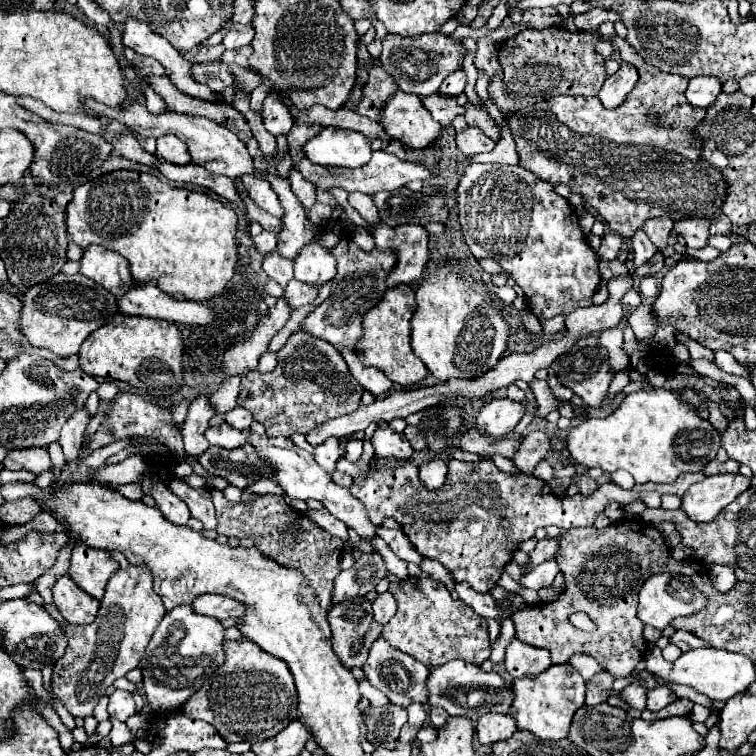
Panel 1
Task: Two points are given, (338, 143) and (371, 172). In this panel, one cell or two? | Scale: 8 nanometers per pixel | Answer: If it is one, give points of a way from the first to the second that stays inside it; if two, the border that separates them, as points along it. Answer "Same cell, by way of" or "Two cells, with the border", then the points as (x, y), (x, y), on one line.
Two cells, with the border (306, 157), (308, 161), (319, 166), (357, 169), (365, 166), (371, 160), (372, 152)

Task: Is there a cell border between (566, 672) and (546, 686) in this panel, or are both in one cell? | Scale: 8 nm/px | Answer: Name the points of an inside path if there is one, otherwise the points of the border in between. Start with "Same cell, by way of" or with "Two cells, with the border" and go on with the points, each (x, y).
Same cell, by way of (556, 682)

